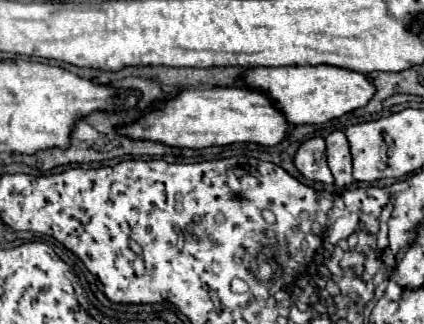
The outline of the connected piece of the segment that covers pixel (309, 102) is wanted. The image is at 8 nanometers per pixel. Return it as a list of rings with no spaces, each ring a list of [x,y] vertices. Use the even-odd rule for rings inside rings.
[[[302,65],[302,67],[254,67],[244,73],[244,85],[250,89],[268,91],[286,119],[294,125],[328,123],[344,113],[356,111],[374,97],[374,83],[364,73],[356,73],[332,65]]]

